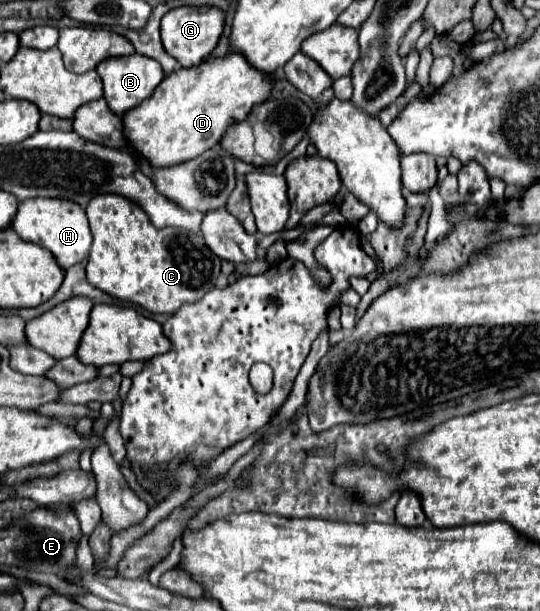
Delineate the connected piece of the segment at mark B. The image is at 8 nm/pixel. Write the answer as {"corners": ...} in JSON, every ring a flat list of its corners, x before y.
{"corners":[[133,53,127,57,109,57,97,65,97,73,103,81,103,91,105,91,103,97,115,115,125,115,127,111,135,109,139,103,149,99,153,89,165,77,161,65,155,59,147,55,139,55,139,53]]}

